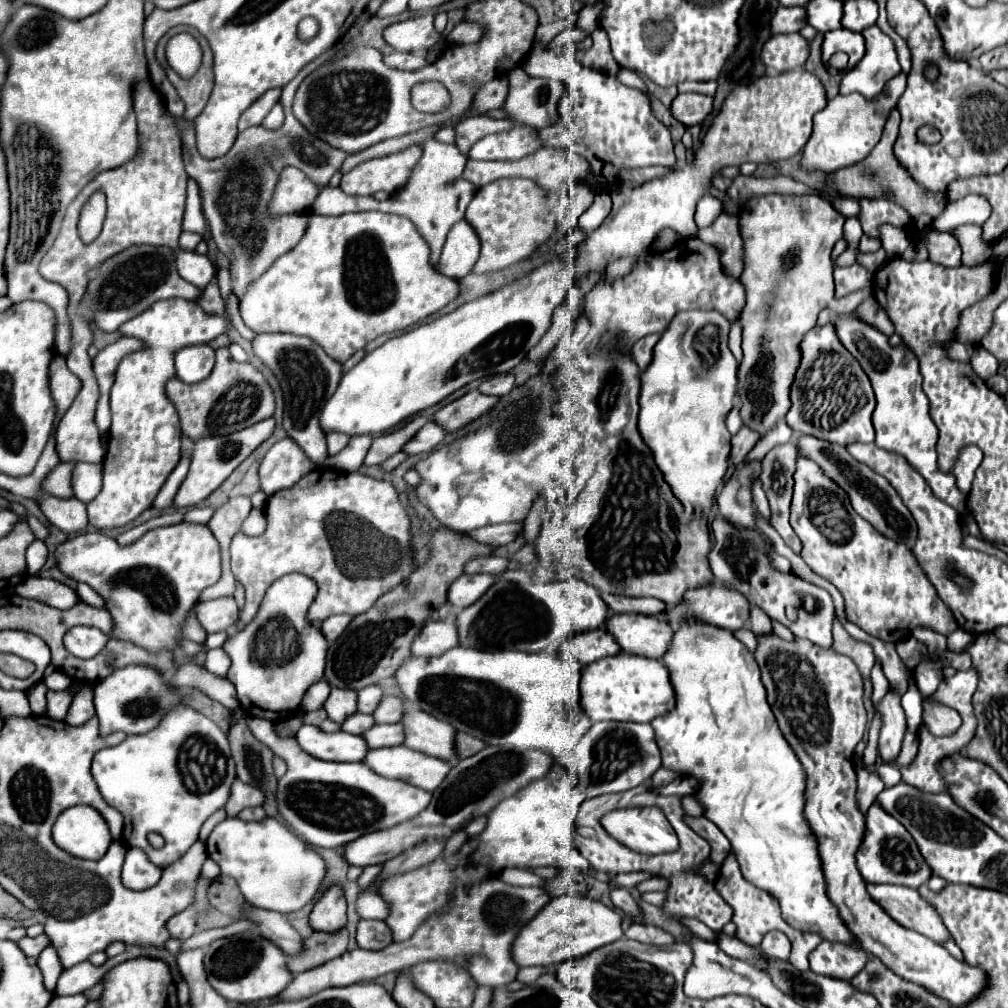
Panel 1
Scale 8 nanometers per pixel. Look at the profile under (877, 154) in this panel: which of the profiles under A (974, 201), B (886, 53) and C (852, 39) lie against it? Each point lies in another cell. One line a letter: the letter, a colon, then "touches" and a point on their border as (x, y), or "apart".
A: touches (940, 210)
B: apart
C: apart

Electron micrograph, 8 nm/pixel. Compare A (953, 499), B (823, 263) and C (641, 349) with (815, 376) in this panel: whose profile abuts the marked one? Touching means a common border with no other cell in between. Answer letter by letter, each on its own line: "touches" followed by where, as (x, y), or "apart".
A: touches (869, 380)
B: touches (795, 369)
C: apart

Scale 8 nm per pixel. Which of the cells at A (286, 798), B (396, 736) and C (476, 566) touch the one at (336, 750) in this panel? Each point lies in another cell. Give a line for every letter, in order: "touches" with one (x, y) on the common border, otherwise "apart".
A: touches (308, 752)
B: touches (364, 742)
C: apart

